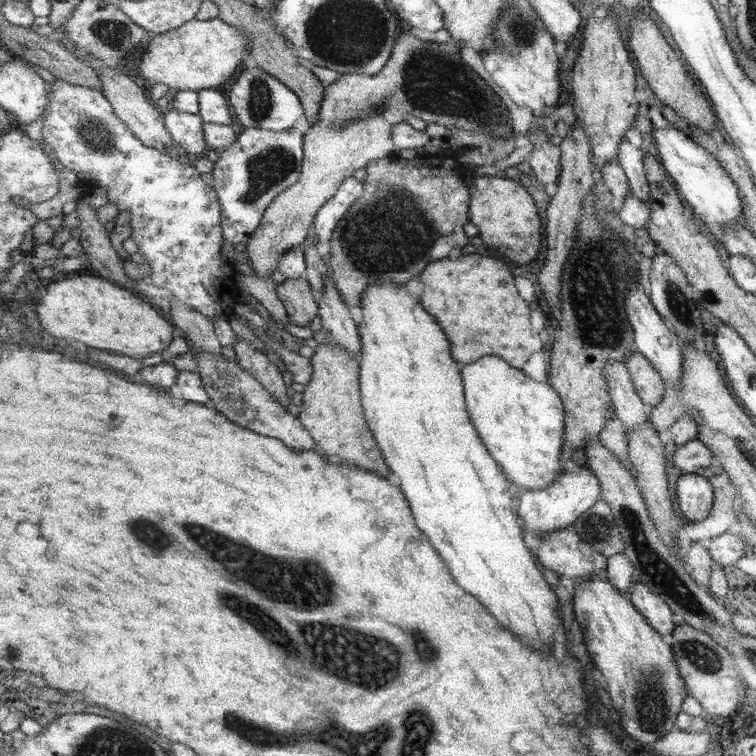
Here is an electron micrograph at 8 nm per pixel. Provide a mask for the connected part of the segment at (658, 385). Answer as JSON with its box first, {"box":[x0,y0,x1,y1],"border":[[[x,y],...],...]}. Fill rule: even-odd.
{"box":[626,347,667,406],"border":[[[635,347],[630,352],[630,356],[626,358],[626,365],[642,400],[651,406],[661,404],[663,398],[666,397],[667,386],[655,365]]]}

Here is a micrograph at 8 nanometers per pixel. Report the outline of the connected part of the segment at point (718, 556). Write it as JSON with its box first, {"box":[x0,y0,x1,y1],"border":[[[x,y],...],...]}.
{"box":[705,532,746,567],"border":[[[727,532],[717,538],[710,538],[705,545],[709,554],[712,554],[716,562],[723,567],[737,564],[746,559],[746,544],[744,538],[739,534]]]}

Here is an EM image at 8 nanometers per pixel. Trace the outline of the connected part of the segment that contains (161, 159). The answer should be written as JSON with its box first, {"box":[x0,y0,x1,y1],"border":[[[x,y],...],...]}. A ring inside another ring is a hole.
{"box":[42,79,241,322],"border":[[[56,79],[52,84],[52,101],[44,119],[42,139],[54,150],[57,160],[71,172],[95,178],[94,188],[107,191],[107,202],[115,202],[119,212],[130,214],[130,238],[144,255],[151,273],[136,280],[138,289],[156,308],[169,313],[175,303],[184,302],[214,322],[215,317],[234,316],[233,307],[241,300],[238,271],[223,257],[222,203],[214,186],[203,182],[193,165],[181,164],[175,157],[154,147],[147,147],[135,137],[131,128],[115,115],[115,108],[102,90],[69,84]]]}

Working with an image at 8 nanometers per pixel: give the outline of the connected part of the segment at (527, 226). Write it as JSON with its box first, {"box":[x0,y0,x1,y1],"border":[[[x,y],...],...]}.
{"box":[469,176,543,264],"border":[[[482,176],[469,179],[471,202],[470,222],[477,226],[479,236],[493,248],[519,264],[537,260],[543,250],[543,222],[539,208],[523,184],[505,176]]]}

